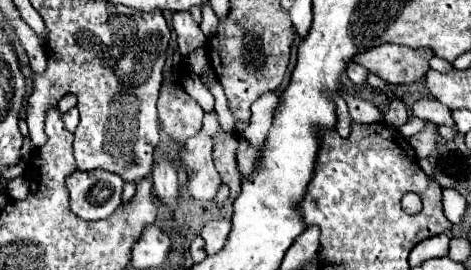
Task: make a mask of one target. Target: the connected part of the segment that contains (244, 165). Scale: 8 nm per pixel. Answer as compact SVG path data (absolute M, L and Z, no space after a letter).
M239 136L239 148L237 148L237 164L239 164L239 170L253 170L259 152L261 152L261 150L255 150L253 146L249 146L249 144Z

